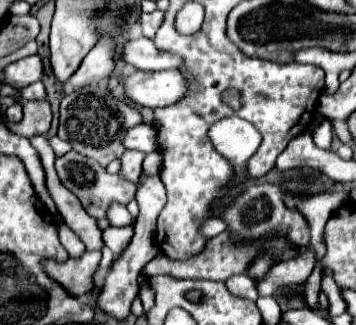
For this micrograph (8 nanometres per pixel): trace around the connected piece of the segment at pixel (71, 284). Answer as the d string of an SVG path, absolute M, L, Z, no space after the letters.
M85 250L79 258L67 258L65 262L43 260L41 268L51 280L59 282L71 296L81 298L89 294L93 288L93 274L99 266L99 260L101 252Z

